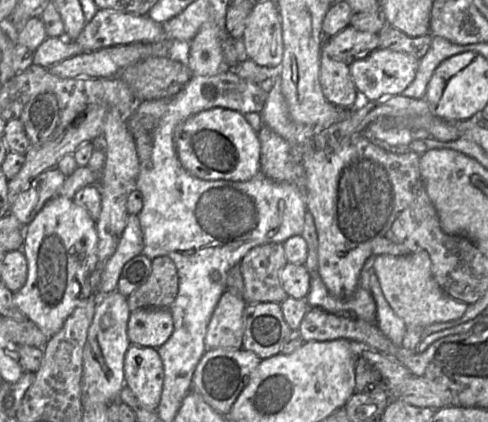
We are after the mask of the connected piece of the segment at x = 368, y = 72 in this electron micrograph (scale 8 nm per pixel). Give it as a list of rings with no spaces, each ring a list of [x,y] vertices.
[[[377,48],[366,56],[348,63],[354,85],[363,101],[400,95],[414,80],[419,59],[404,52]]]

